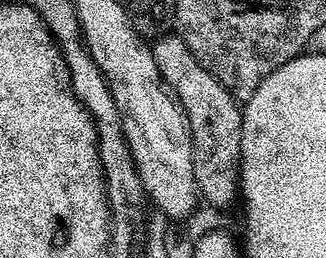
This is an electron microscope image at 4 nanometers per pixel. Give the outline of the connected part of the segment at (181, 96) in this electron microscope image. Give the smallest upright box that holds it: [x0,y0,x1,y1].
[151,35,244,209]

